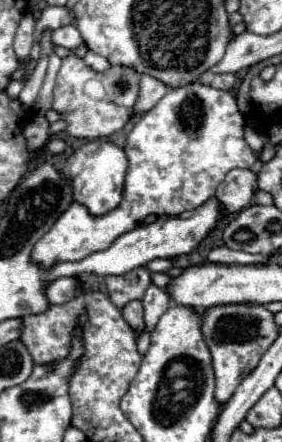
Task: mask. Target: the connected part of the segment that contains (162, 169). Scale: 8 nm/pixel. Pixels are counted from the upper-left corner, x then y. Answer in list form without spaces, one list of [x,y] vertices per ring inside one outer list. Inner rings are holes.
[[[190,83],[178,89],[170,89],[152,111],[144,113],[136,121],[134,129],[128,133],[124,147],[128,157],[128,173],[120,205],[108,215],[90,217],[84,205],[72,203],[56,219],[50,231],[44,233],[42,239],[36,243],[36,247],[32,249],[32,263],[48,271],[48,267],[54,267],[56,263],[80,261],[84,259],[84,255],[90,255],[92,251],[102,251],[104,247],[110,247],[120,235],[132,231],[134,223],[142,221],[146,215],[178,215],[182,211],[200,207],[208,197],[216,193],[216,187],[224,181],[230,169],[252,167],[254,153],[244,141],[244,129],[246,129],[244,115],[238,111],[236,97],[230,91],[214,89],[202,83]]]

